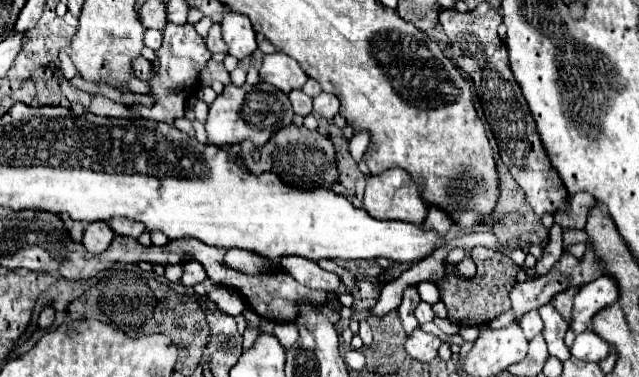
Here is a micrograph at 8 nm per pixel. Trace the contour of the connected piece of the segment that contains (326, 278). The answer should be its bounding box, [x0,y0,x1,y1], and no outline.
[280,256,338,292]

